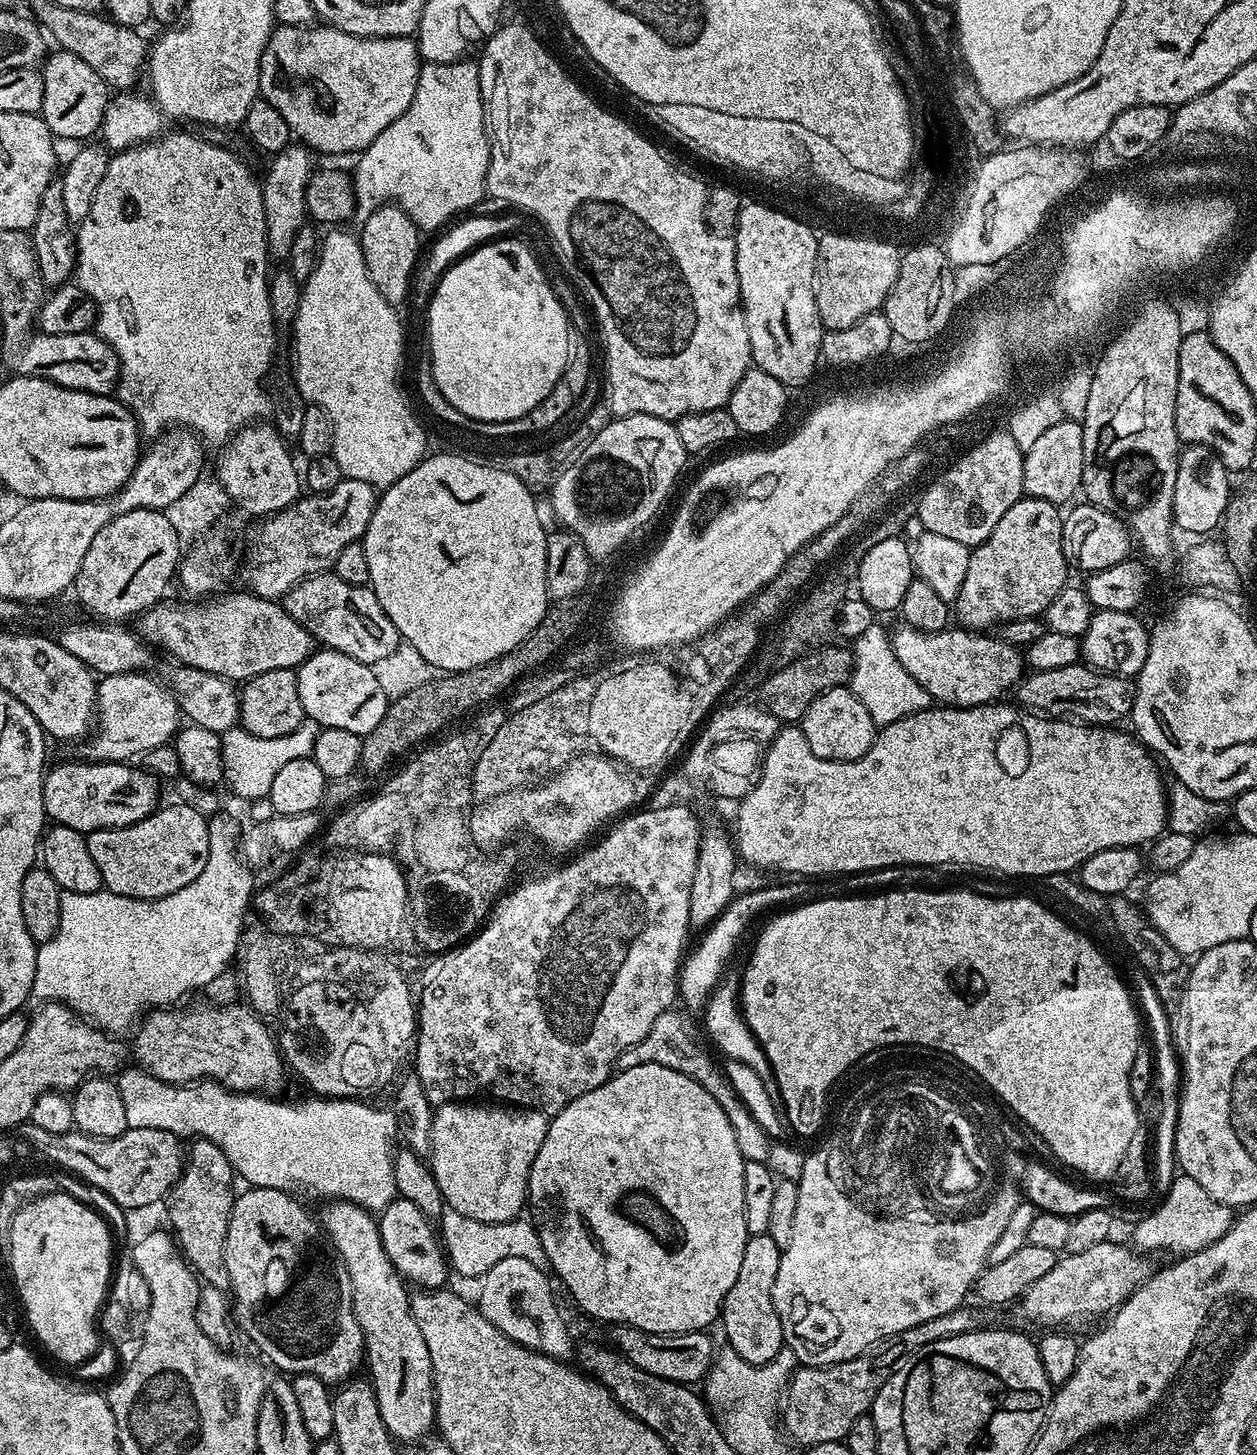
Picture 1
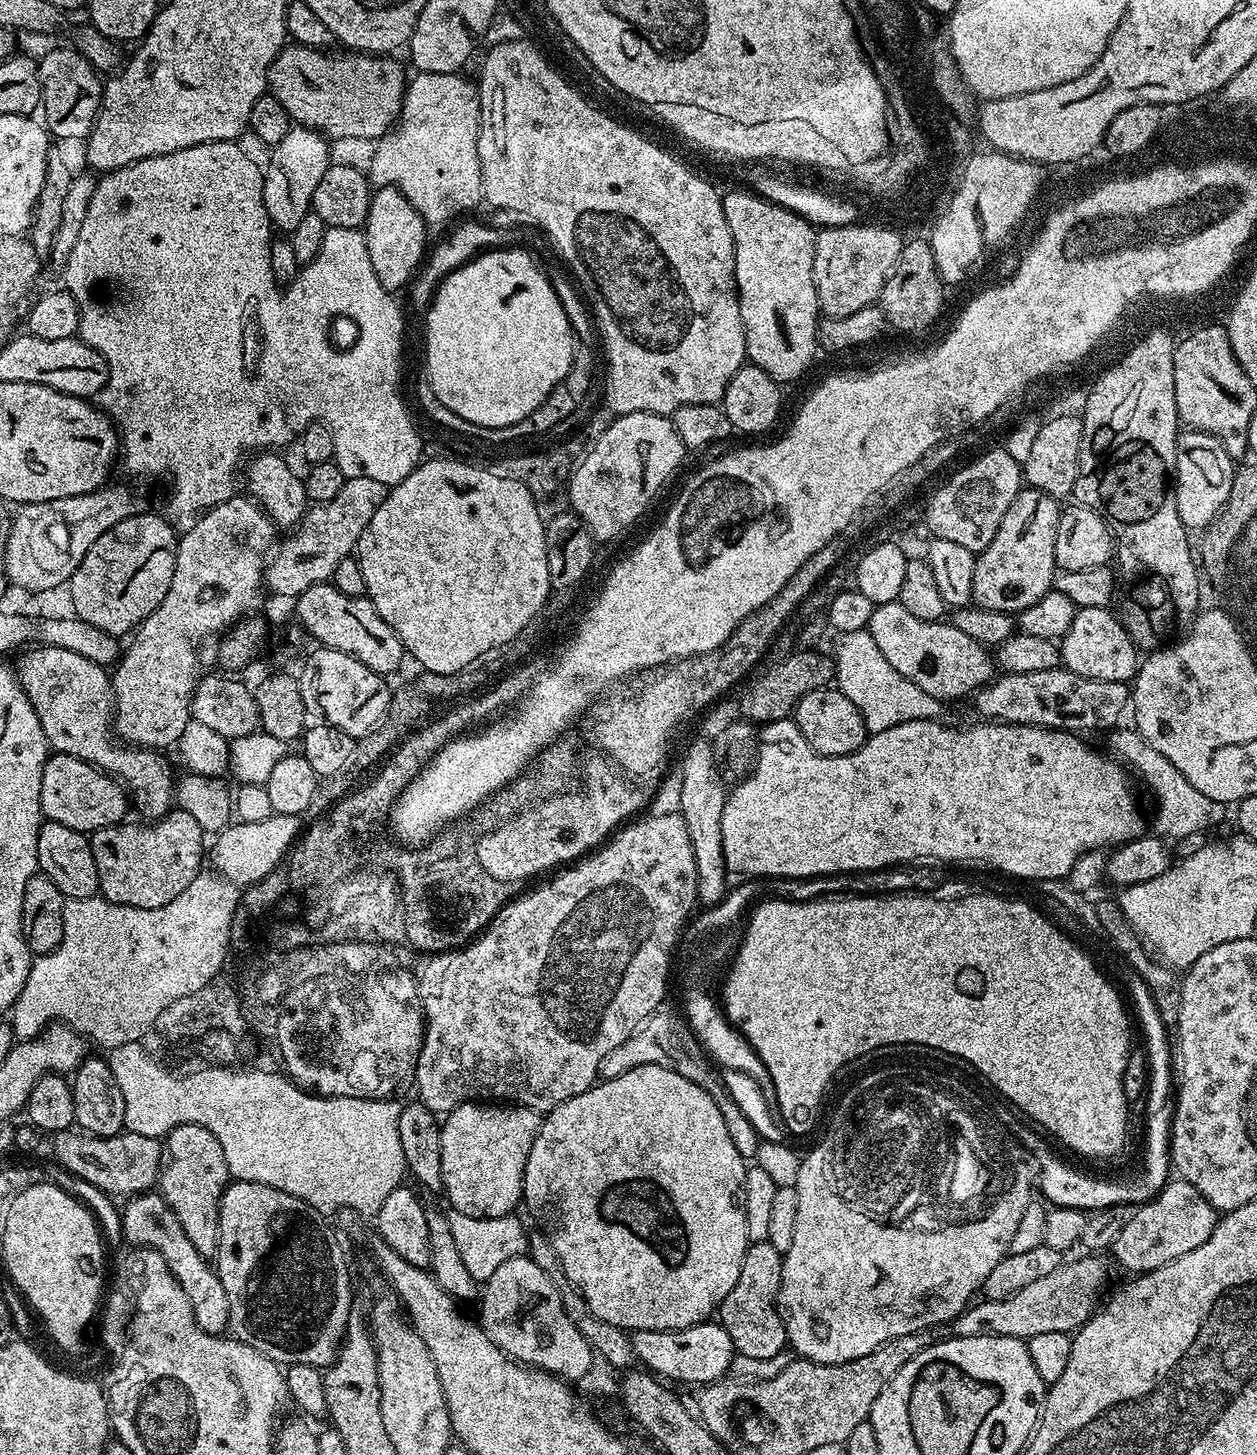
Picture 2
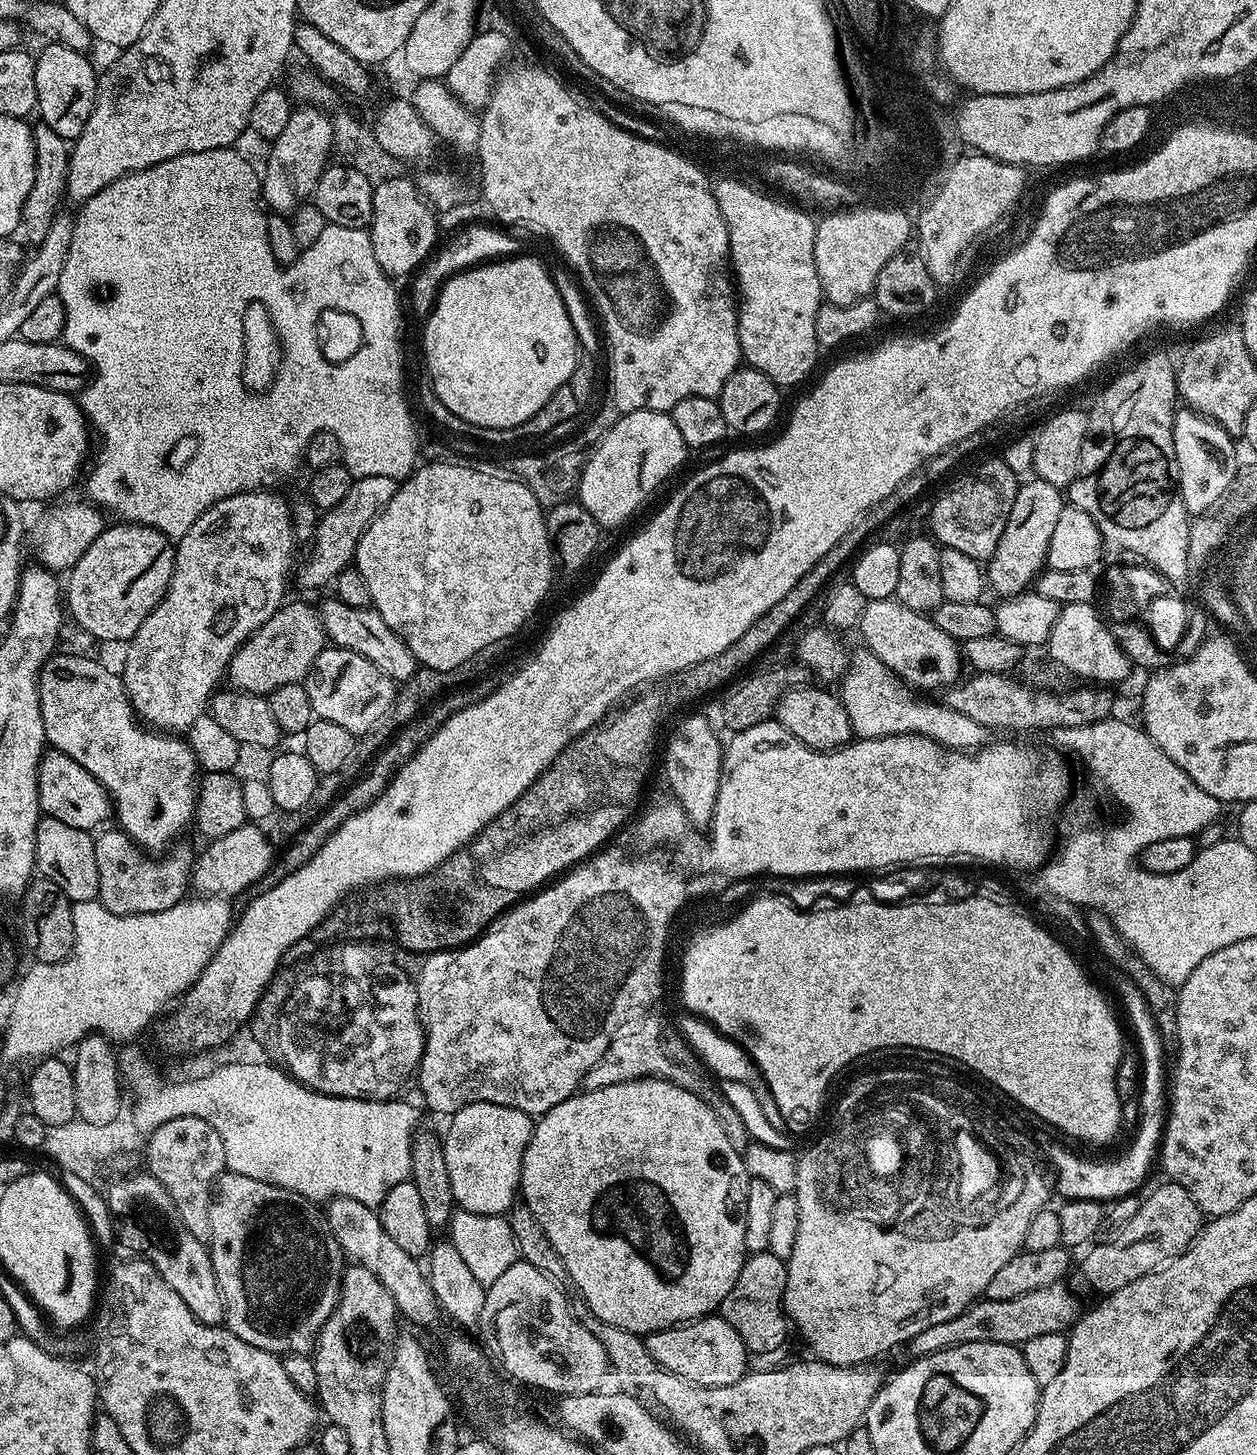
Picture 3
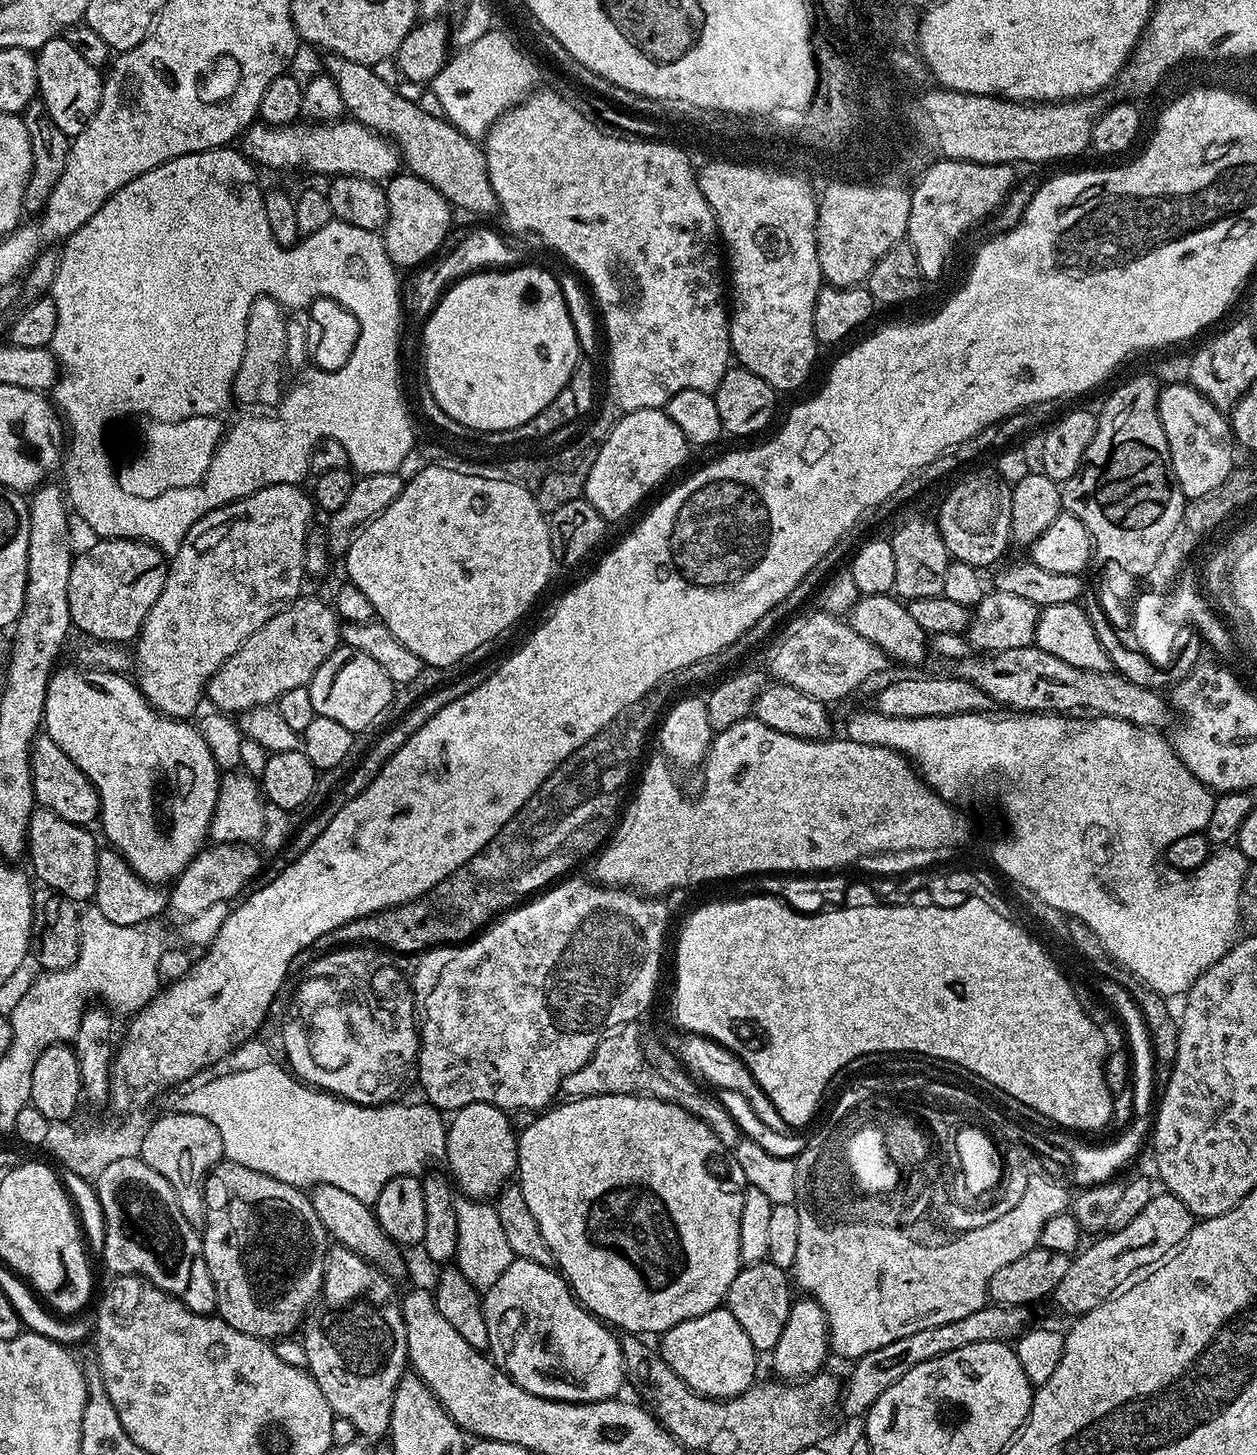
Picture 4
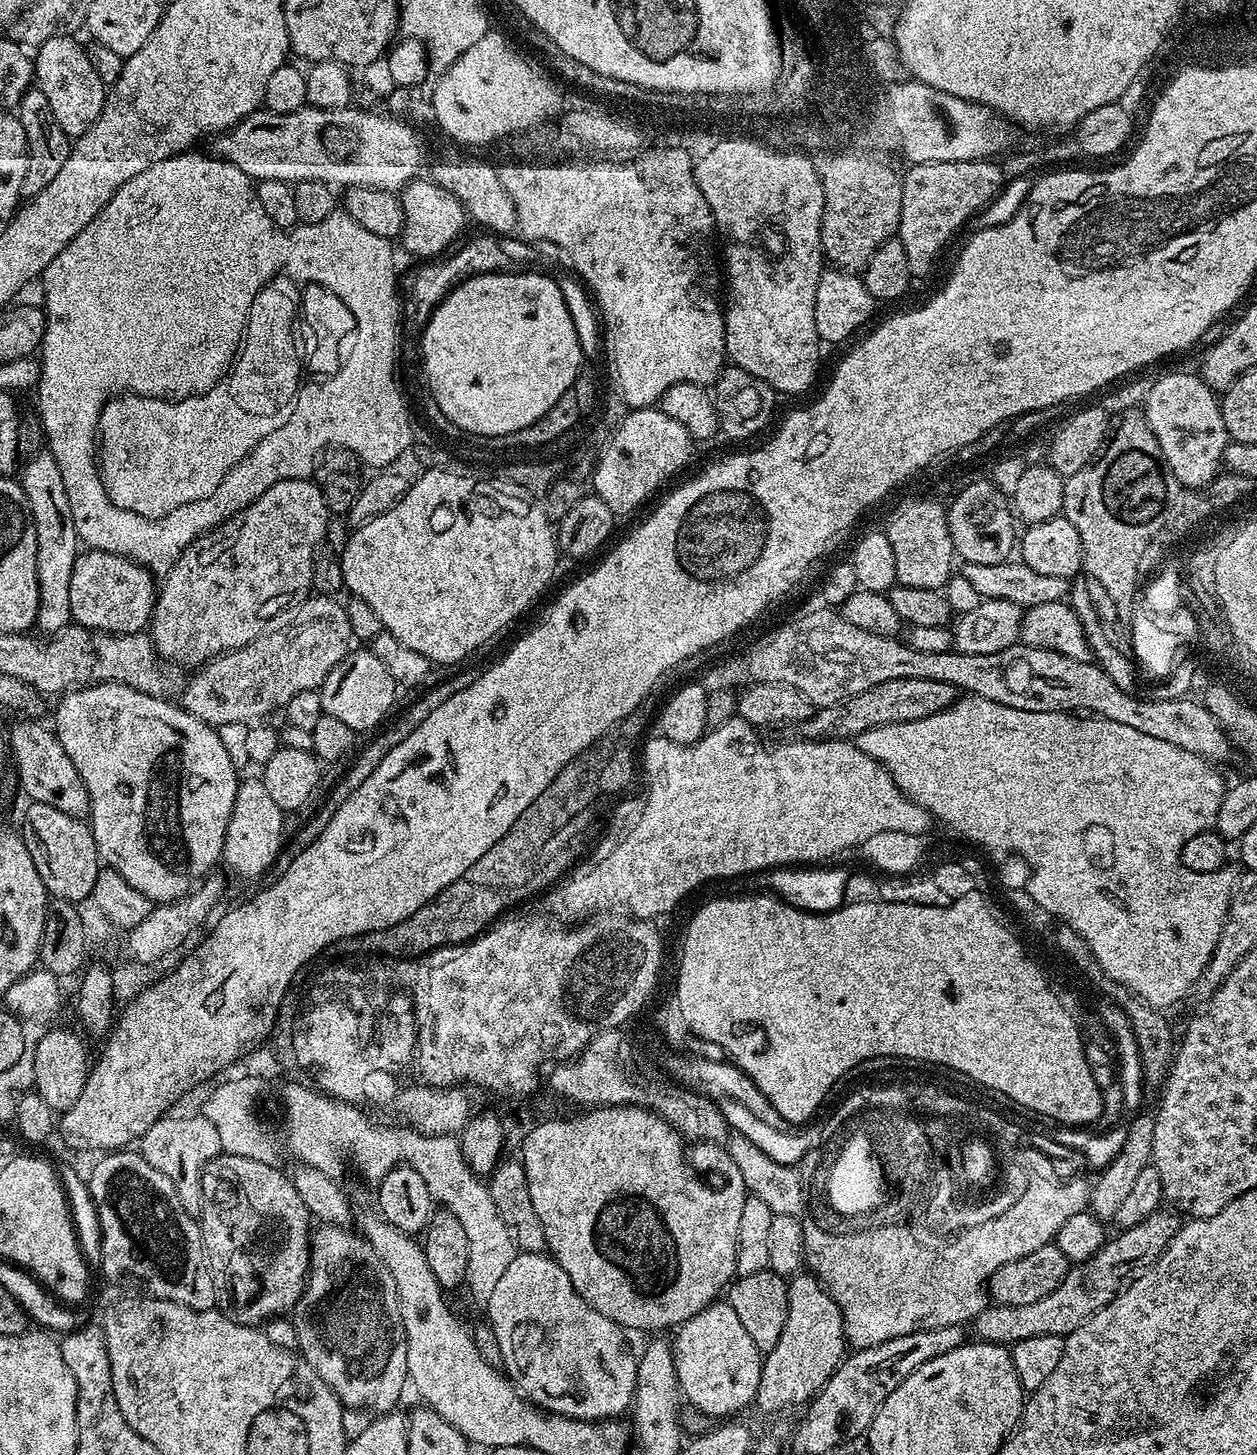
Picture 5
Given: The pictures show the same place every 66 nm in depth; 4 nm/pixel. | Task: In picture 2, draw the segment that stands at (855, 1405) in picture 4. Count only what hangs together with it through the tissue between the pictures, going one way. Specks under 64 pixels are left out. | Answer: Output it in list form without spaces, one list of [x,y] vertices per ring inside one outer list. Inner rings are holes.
[[[1084,1254],[1081,1260],[1062,1262],[1058,1270],[1030,1282],[1018,1294],[1001,1300],[977,1299],[951,1321],[952,1336],[978,1338],[979,1336],[1017,1336],[1027,1342],[1034,1334],[1075,1333],[1097,1311],[1100,1291],[1108,1284],[1108,1264],[1100,1254]]]

